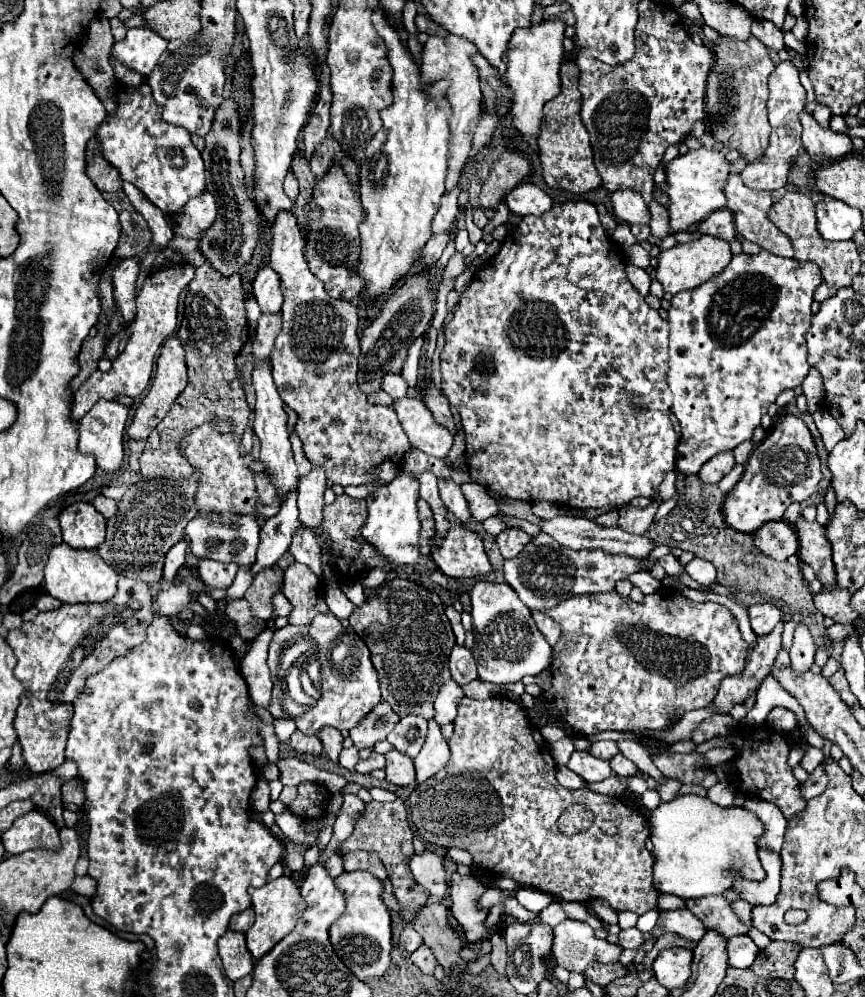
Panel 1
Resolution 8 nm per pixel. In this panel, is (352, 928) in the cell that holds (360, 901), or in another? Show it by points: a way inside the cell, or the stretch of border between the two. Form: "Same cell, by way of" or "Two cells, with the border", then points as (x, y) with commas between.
Same cell, by way of (356, 916)

